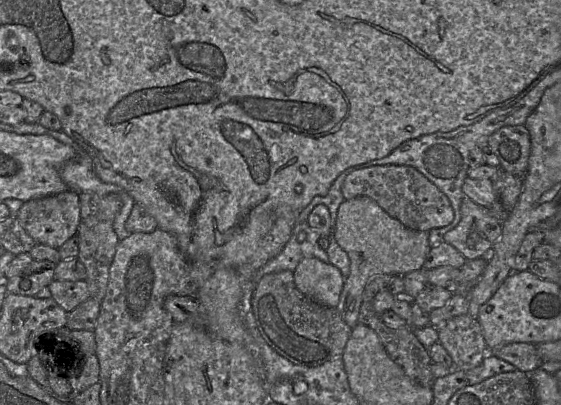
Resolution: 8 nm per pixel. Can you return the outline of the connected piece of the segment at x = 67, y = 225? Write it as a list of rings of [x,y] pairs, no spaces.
[[[68,190],[26,202],[22,205],[17,219],[21,227],[37,244],[59,249],[67,240],[77,235],[80,222],[79,194]]]

